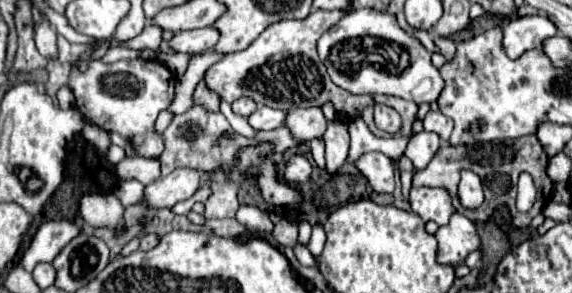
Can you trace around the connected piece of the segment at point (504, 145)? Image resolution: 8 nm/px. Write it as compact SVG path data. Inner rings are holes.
M520 136L510 142L486 142L486 144L474 144L474 146L450 146L448 144L448 146L442 146L438 150L438 154L432 158L432 162L412 178L412 186L444 186L452 194L456 210L468 218L472 216L474 222L488 220L498 204L506 204L512 214L512 224L518 228L526 228L526 226L530 226L532 218L542 212L544 204L552 198L554 182L546 174L546 168L548 168L548 156L536 136ZM462 170L472 170L482 178L484 202L476 210L464 208L456 196ZM522 172L528 172L532 176L536 190L538 190L538 198L536 198L532 210L528 210L524 214L516 210L516 186L518 186L518 176Z

